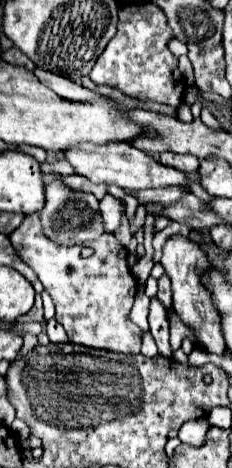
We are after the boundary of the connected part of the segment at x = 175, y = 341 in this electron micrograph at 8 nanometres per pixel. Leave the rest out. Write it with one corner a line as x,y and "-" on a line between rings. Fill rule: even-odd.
172,312
172,316
170,316
170,346
172,346
172,350
178,350
184,338
188,338
196,348
202,348
200,342
196,340
192,328
188,328
188,326
180,320
180,316
178,316
176,312

